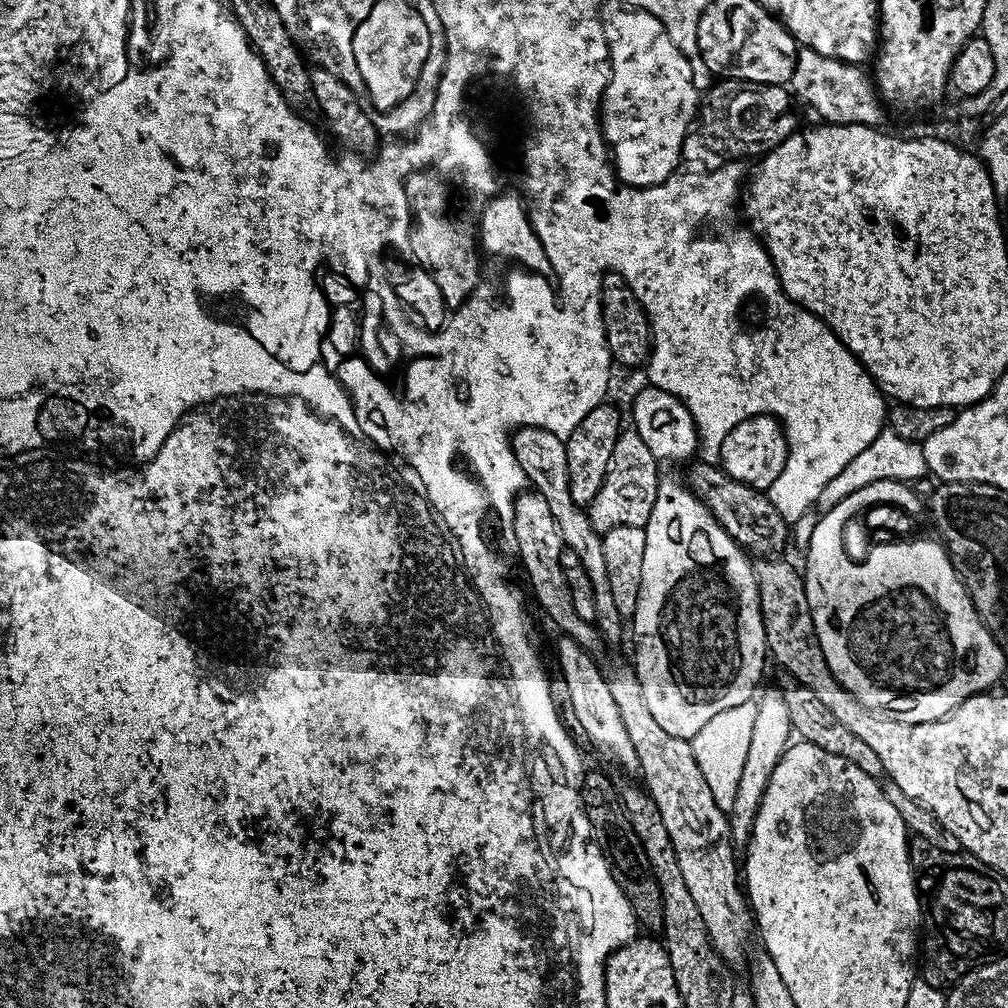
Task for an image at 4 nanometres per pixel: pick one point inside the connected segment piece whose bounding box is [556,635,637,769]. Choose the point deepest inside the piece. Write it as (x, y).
(594, 706)

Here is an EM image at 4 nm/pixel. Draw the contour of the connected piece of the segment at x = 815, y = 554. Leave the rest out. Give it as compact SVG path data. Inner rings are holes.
M878 480L870 485L862 486L861 489L854 490L852 494L844 498L833 509L823 513L821 519L812 528L812 537L808 540L808 565L803 565L802 575L806 586L806 598L810 602L810 610L814 618L814 626L818 634L818 642L830 670L834 674L836 681L842 685L858 702L862 702L867 708L873 708L876 712L889 716L898 722L934 722L950 710L957 708L966 698L970 698L975 692L986 692L989 688L999 685L1004 672L1004 660L1006 654L998 646L998 642L992 637L987 626L980 621L980 615L976 613L976 607L968 597L968 591L964 589L964 584L960 581L960 576L954 570L952 560L948 557L948 549L944 547L939 539L916 540L917 538L904 538L899 542L888 542L892 544L877 543L876 556L869 561L865 568L844 568L844 552L840 552L840 524L856 512L856 508L864 508L864 504L872 504L872 500L900 500L900 504L908 504L908 508L922 508L922 500L911 492L909 485L902 480Z

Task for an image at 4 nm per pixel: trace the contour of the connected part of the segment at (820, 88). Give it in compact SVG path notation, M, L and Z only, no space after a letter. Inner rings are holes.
M801 47L796 54L794 74L790 81L791 91L801 105L809 104L829 124L879 125L885 109L874 91L873 81L863 67L847 64L838 58L818 54L818 50ZM881 108L881 109L880 109ZM884 111L884 112L883 112Z

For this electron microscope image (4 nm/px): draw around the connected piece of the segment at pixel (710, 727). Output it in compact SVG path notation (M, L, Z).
M755 699L742 702L738 706L730 706L722 710L722 714L714 714L698 734L691 738L694 758L698 762L698 770L702 770L702 778L706 778L706 786L712 788L717 798L730 798L738 794L736 780L742 778L742 766L746 766L746 754L750 750L750 734L754 731L756 717Z

